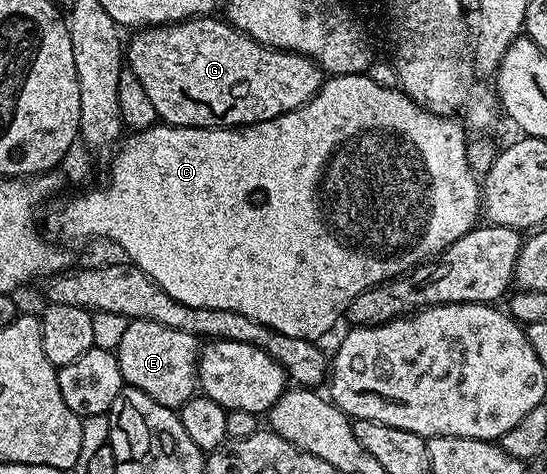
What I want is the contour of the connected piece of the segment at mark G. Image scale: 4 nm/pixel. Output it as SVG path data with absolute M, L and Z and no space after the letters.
M200 16L185 22L139 28L132 33L135 35L131 43L126 43L126 65L133 76L141 80L153 103L156 119L169 126L248 126L261 120L273 120L285 112L293 112L298 106L304 106L322 88L325 74L312 58L296 54L294 50L275 50L271 46L263 46L222 17L215 17Z

